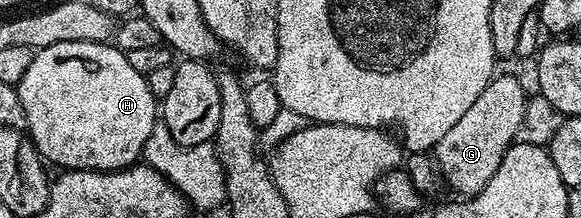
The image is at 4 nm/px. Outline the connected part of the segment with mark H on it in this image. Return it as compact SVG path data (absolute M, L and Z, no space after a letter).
M65 42L64 44L46 46L43 50L35 53L32 64L28 64L28 72L24 72L24 76L19 80L16 89L20 96L24 126L28 131L30 141L34 143L38 153L51 167L58 166L57 168L62 170L123 170L125 166L135 165L141 159L144 144L148 140L152 128L156 125L156 99L148 88L146 75L136 72L136 68L132 68L132 64L128 64L126 54L113 44Z

